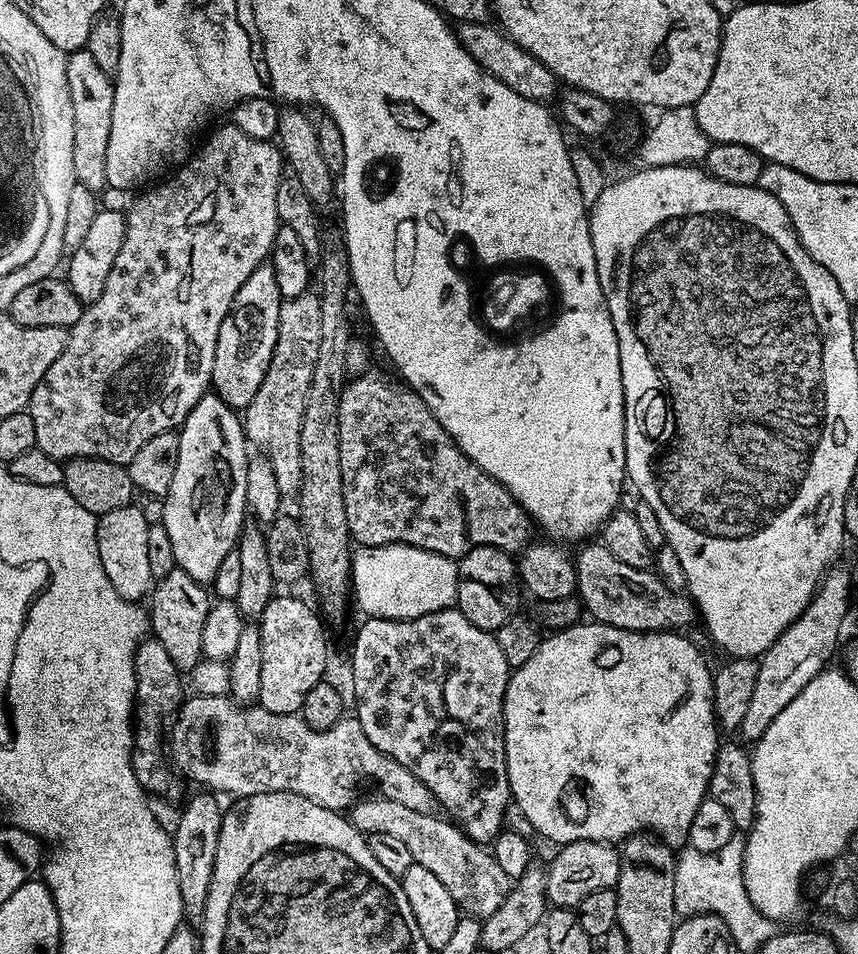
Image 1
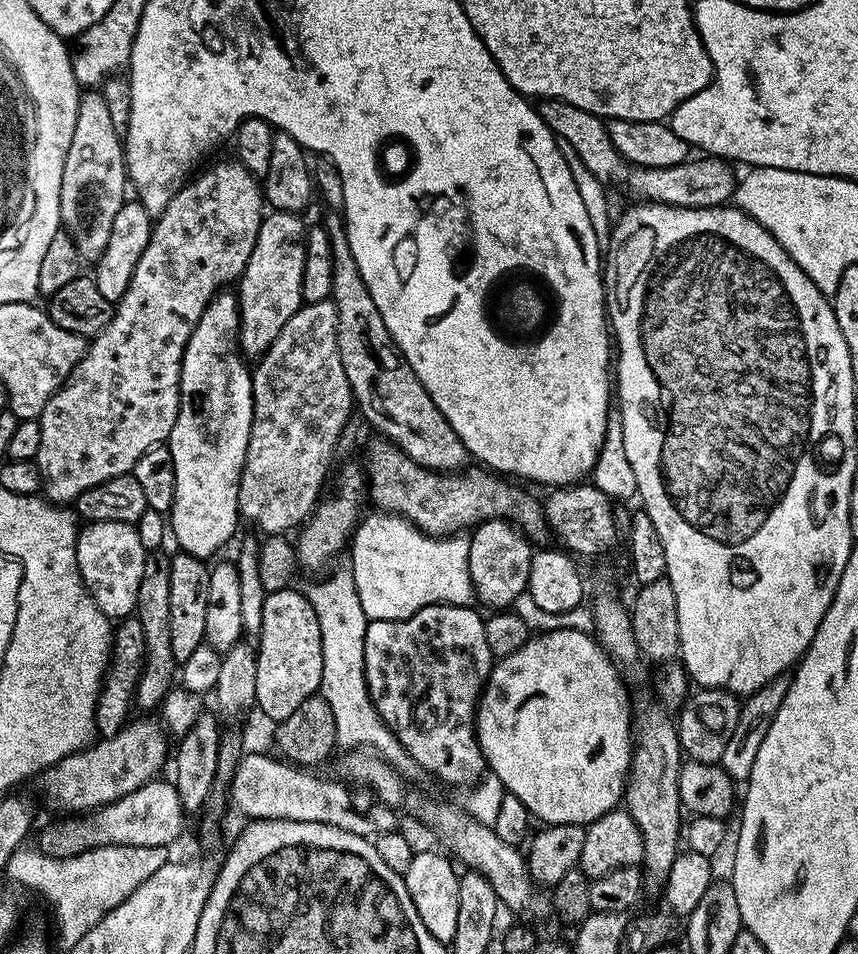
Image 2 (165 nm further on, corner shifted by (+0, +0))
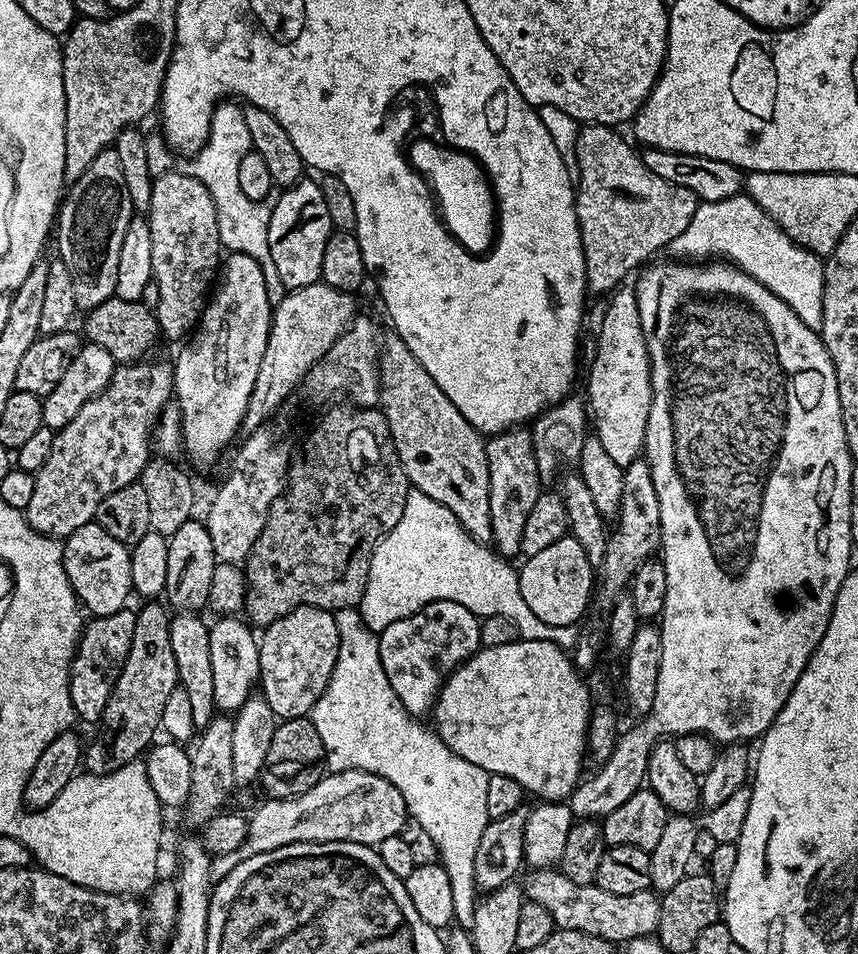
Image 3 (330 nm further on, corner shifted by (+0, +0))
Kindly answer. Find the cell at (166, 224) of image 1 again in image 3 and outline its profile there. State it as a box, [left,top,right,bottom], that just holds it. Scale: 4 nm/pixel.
[26,359,174,538]

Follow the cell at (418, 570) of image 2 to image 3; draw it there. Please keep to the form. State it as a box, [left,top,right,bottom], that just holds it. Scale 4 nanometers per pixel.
[358,491,581,650]

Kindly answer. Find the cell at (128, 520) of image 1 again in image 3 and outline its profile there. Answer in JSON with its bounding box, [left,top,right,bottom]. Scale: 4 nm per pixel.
[63,523,133,616]

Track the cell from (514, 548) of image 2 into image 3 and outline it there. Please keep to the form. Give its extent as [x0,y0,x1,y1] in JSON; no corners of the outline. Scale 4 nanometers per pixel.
[484,426,542,558]

